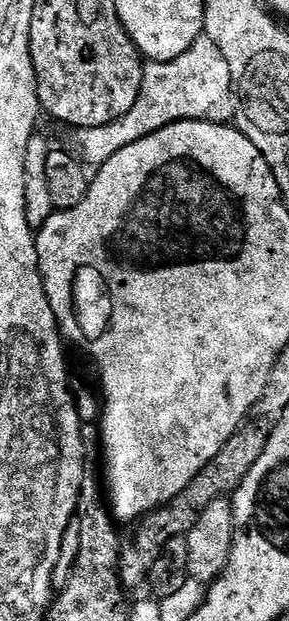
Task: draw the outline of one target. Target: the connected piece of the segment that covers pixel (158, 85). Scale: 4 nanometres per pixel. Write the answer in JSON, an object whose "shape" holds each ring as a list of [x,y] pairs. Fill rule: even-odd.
{"shape":[[[205,34],[172,62],[148,61],[143,68],[143,83],[137,96],[137,104],[125,112],[113,124],[97,128],[76,129],[75,146],[78,157],[88,167],[98,168],[106,164],[121,148],[129,148],[137,140],[157,132],[174,122],[230,123],[235,117],[236,97],[231,85],[229,64],[225,64],[216,42]],[[204,46],[208,50],[199,50]]]}

